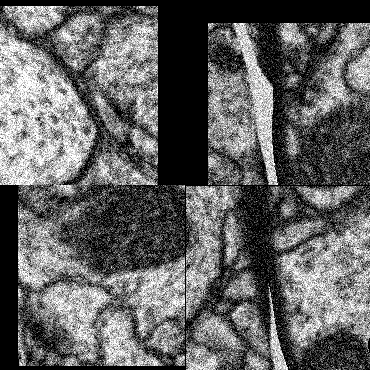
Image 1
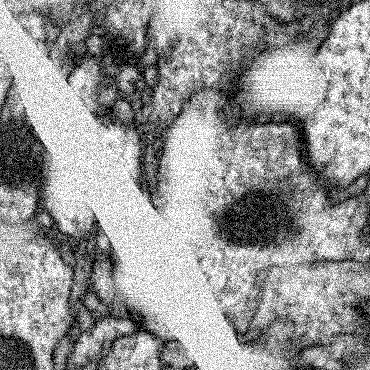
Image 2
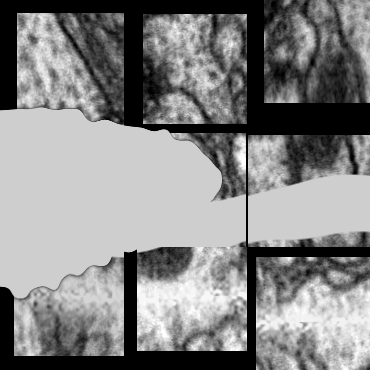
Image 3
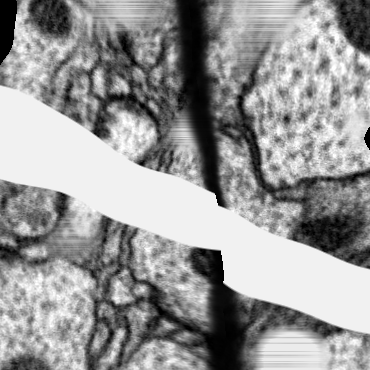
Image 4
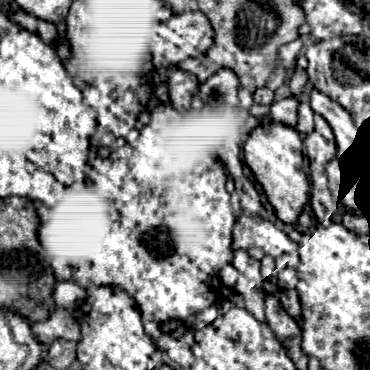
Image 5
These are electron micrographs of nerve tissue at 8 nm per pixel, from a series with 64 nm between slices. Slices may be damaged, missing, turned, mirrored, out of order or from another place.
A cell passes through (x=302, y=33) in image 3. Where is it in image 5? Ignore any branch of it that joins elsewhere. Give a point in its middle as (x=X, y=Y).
(x=305, y=124)

